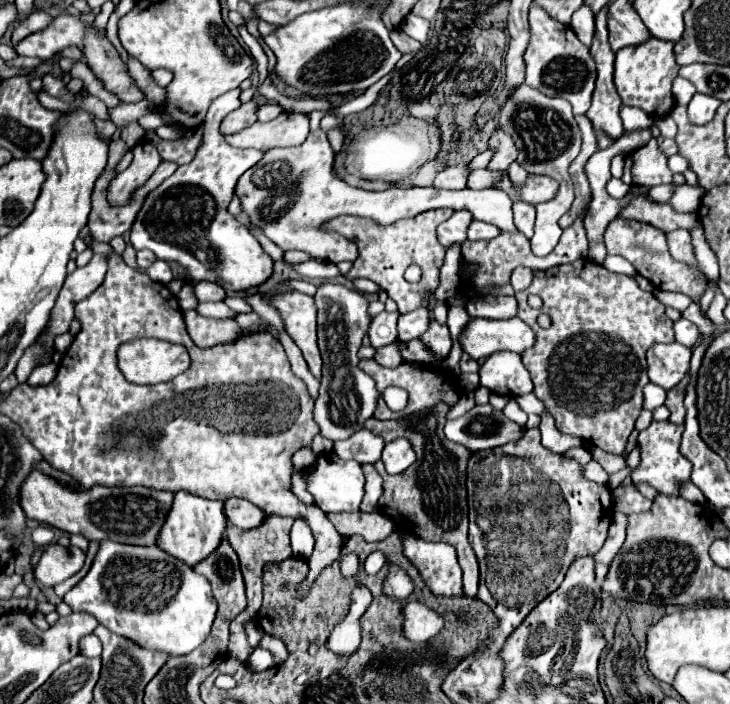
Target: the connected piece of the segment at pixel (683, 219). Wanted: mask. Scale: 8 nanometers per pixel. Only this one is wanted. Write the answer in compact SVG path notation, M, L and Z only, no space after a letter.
M638 196L634 198L622 212L622 218L632 218L632 220L640 220L646 224L652 224L654 228L662 230L662 232L672 232L678 228L696 228L702 222L698 220L696 213L678 213L670 208L670 204L658 204L648 200L648 196Z

